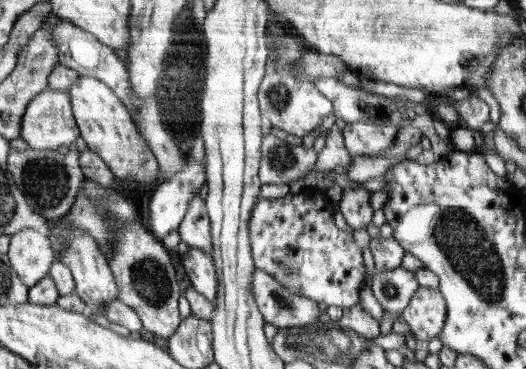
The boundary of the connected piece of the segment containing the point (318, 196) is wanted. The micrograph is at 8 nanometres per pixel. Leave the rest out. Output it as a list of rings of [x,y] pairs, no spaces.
[[[288,193],[280,199],[260,199],[252,209],[248,235],[253,247],[253,261],[261,271],[276,278],[293,293],[315,299],[318,304],[324,302],[327,306],[338,306],[344,311],[360,303],[366,269],[362,263],[362,251],[354,245],[352,233],[342,231],[334,225],[334,213],[330,209],[334,209],[334,205],[322,193]]]

